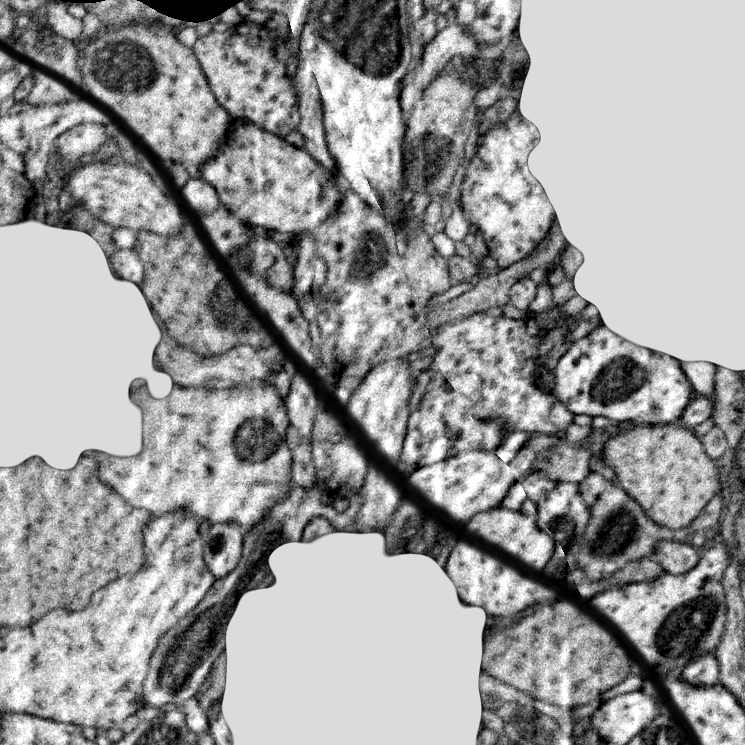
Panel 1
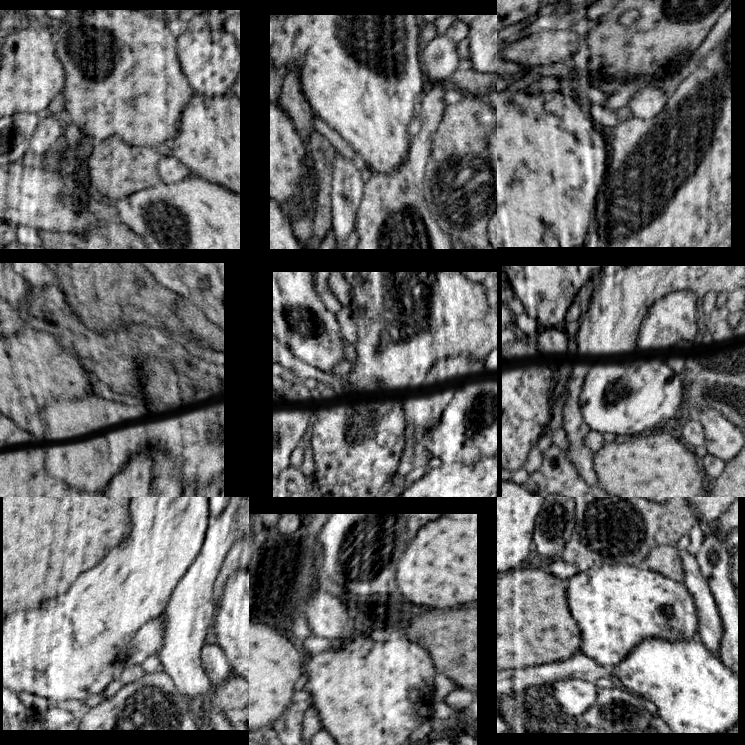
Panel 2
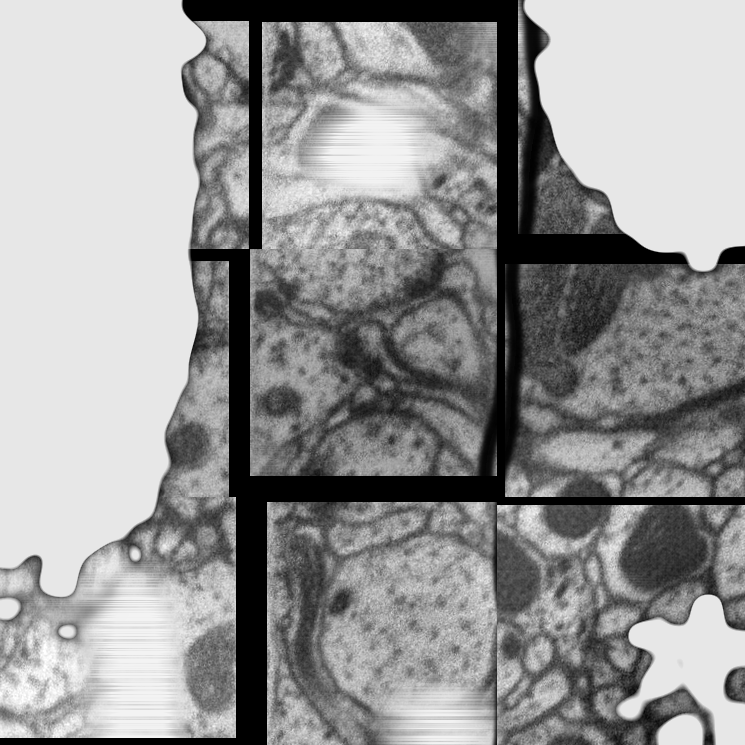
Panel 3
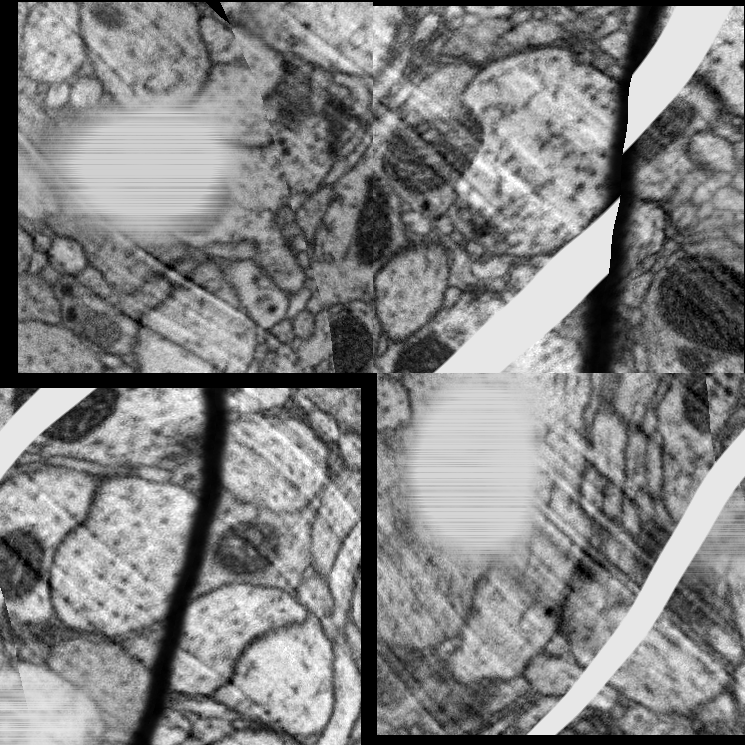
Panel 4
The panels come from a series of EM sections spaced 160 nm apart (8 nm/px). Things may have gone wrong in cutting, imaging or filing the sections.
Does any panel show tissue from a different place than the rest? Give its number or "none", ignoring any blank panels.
3

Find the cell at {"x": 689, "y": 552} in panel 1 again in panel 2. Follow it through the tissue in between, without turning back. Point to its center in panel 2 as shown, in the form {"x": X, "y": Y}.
{"x": 709, "y": 629}

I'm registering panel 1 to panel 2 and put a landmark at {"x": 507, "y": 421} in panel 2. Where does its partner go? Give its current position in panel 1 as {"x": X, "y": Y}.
{"x": 475, "y": 409}

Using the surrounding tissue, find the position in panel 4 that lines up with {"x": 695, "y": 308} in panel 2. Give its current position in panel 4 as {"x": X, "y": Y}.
{"x": 655, "y": 227}

